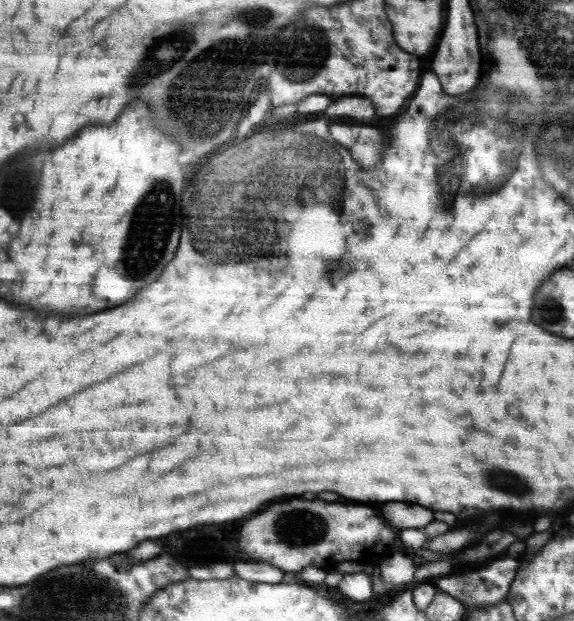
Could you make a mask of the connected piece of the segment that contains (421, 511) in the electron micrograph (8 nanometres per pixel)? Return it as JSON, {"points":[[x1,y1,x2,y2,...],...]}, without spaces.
{"points":[[384,503,380,511,396,529,420,529,434,521,432,511,410,503]]}

